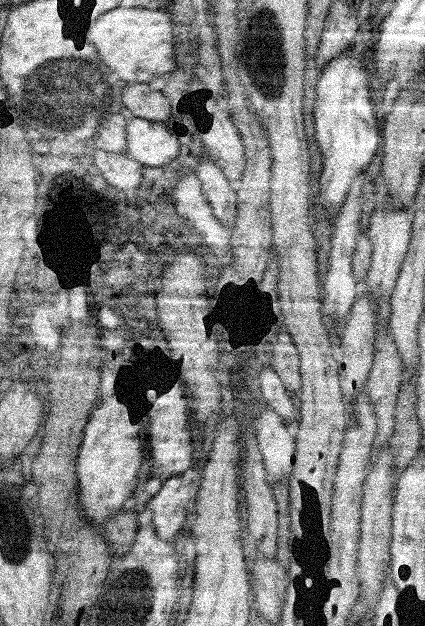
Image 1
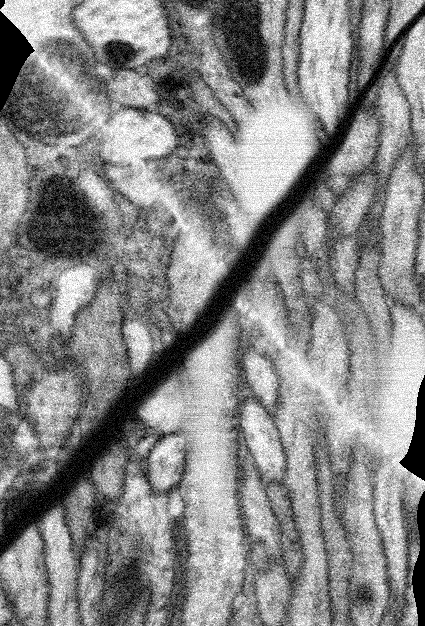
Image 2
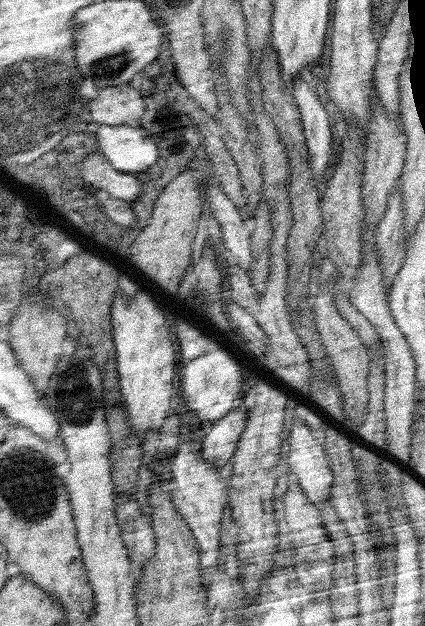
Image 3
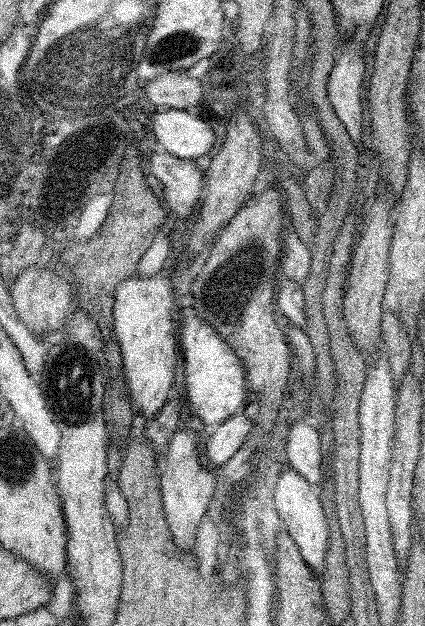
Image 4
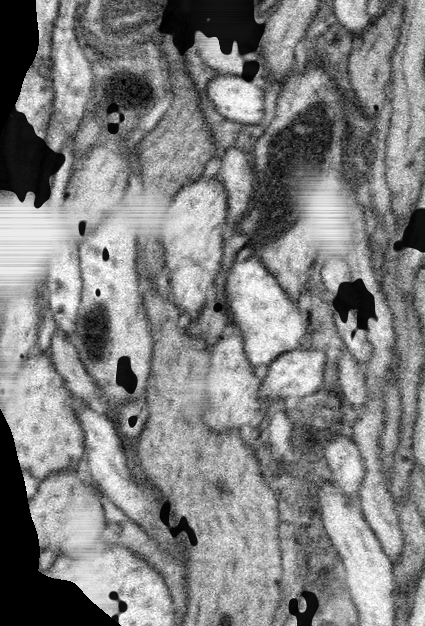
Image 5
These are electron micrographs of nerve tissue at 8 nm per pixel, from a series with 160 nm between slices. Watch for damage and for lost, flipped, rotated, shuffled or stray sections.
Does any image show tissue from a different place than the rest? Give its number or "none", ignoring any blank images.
none

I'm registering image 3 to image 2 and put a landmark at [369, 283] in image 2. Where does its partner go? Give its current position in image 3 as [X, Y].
[383, 306]

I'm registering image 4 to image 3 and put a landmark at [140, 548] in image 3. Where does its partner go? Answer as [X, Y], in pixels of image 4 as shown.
[118, 553]

